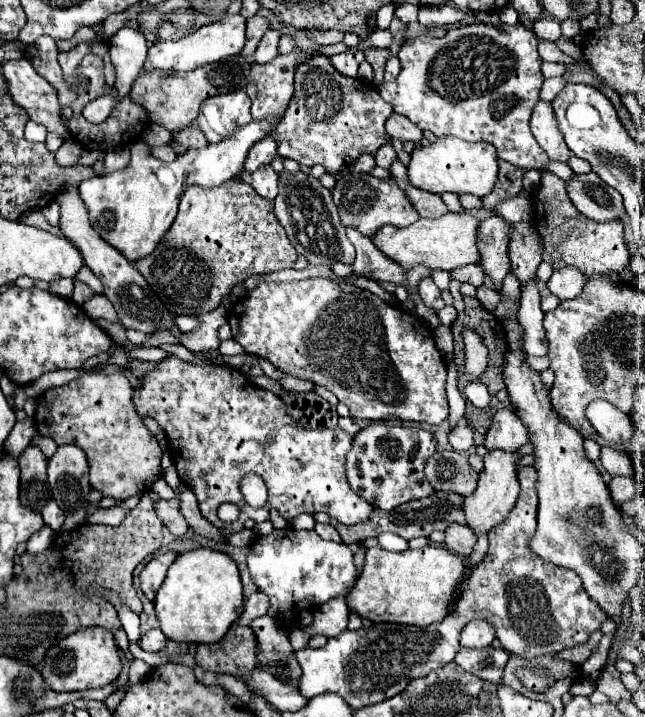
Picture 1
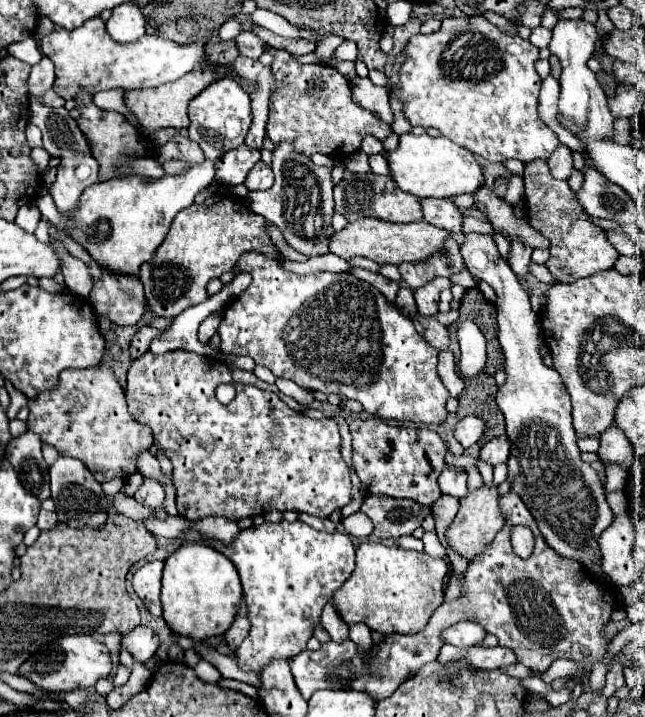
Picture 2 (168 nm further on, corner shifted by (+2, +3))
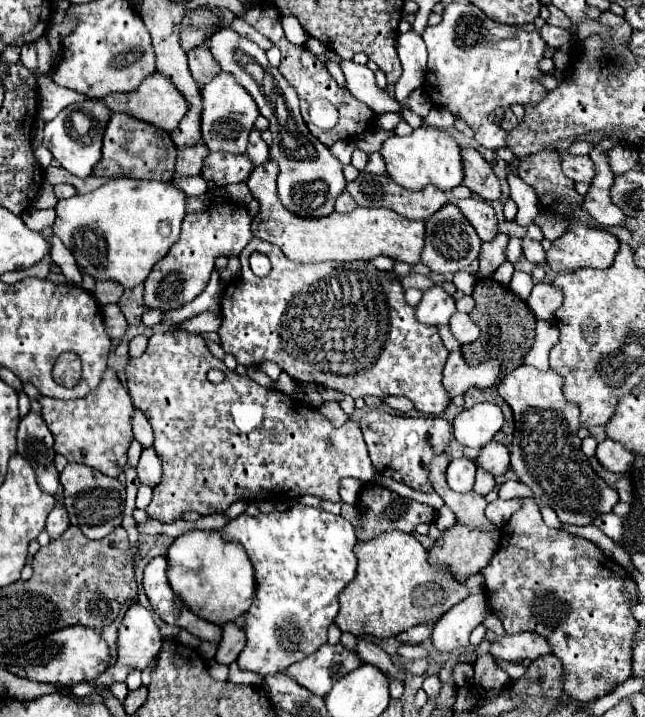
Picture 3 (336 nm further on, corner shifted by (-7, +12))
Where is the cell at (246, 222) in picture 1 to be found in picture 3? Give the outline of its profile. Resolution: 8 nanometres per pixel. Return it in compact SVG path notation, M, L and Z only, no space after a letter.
M223 202L213 204L209 210L187 214L183 220L183 230L179 240L171 246L167 256L155 264L151 274L145 280L145 296L143 302L147 308L161 308L161 310L177 310L197 298L215 268L215 260L219 256L239 256L239 252L251 242L251 216L245 208Z

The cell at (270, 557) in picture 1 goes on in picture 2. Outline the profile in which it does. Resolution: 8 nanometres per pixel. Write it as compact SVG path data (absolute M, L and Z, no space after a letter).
M264 521L260 527L240 531L230 545L224 545L218 539L206 539L196 529L182 531L180 539L206 541L226 555L238 569L244 587L250 633L234 655L240 669L258 675L274 659L290 659L306 649L308 639L320 625L324 605L354 569L354 545L350 535L340 531L316 531L302 521Z

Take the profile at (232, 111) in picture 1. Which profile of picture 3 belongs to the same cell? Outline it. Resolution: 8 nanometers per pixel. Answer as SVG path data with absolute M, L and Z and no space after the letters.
M227 72L217 74L211 82L203 84L199 90L203 98L203 116L201 116L201 134L203 142L211 152L215 150L225 150L225 152L245 152L247 148L247 138L249 132L255 126L255 120L259 116L255 100L251 100L249 92L241 86L235 84L235 78Z

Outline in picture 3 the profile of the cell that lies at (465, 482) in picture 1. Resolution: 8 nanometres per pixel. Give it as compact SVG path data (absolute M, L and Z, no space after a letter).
M467 458L451 460L447 468L447 484L455 492L469 492L475 484L475 462Z

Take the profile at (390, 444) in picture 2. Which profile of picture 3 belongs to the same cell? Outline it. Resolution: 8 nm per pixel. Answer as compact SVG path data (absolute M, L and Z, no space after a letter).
M371 410L361 416L359 426L363 430L371 462L375 464L375 470L379 474L395 478L397 482L403 482L417 492L433 492L429 482L431 460L437 454L443 454L451 444L451 424L445 418L441 416L407 418L383 410Z

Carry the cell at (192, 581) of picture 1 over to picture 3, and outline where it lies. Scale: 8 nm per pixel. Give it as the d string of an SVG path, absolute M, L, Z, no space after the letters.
M191 530L175 538L167 552L167 560L167 578L173 592L199 618L225 626L249 610L255 592L253 566L245 550L239 544L225 542L217 530Z

